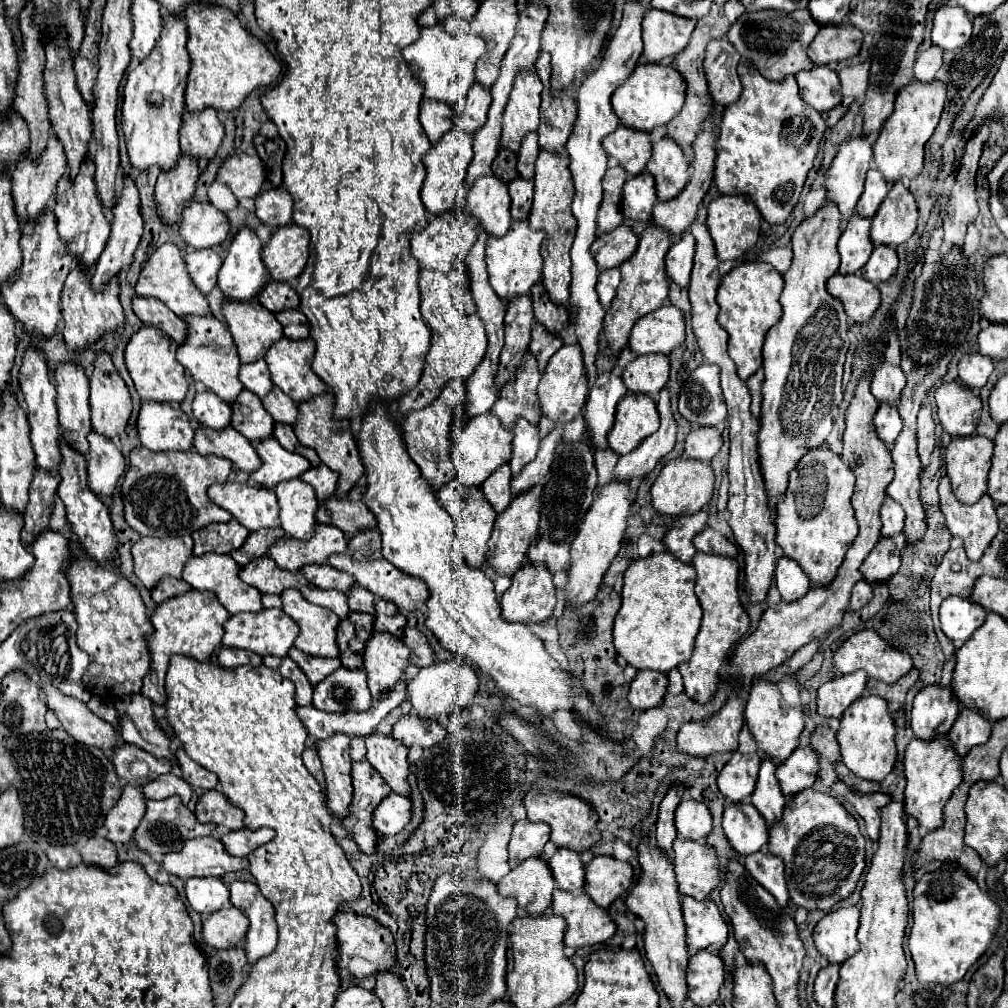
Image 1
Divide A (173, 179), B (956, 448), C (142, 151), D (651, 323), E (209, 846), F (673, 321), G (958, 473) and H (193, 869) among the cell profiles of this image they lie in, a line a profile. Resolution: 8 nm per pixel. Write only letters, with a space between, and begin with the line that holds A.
A
B G
C
D F
E H

